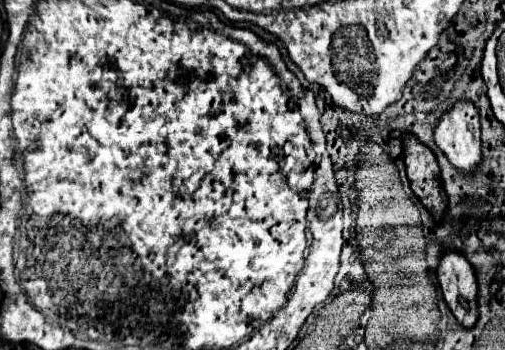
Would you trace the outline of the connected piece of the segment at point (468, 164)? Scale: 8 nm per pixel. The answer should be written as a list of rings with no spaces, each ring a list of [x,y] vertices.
[[[460,99],[438,119],[434,141],[454,167],[470,173],[478,167],[480,155],[480,115],[468,99]]]

